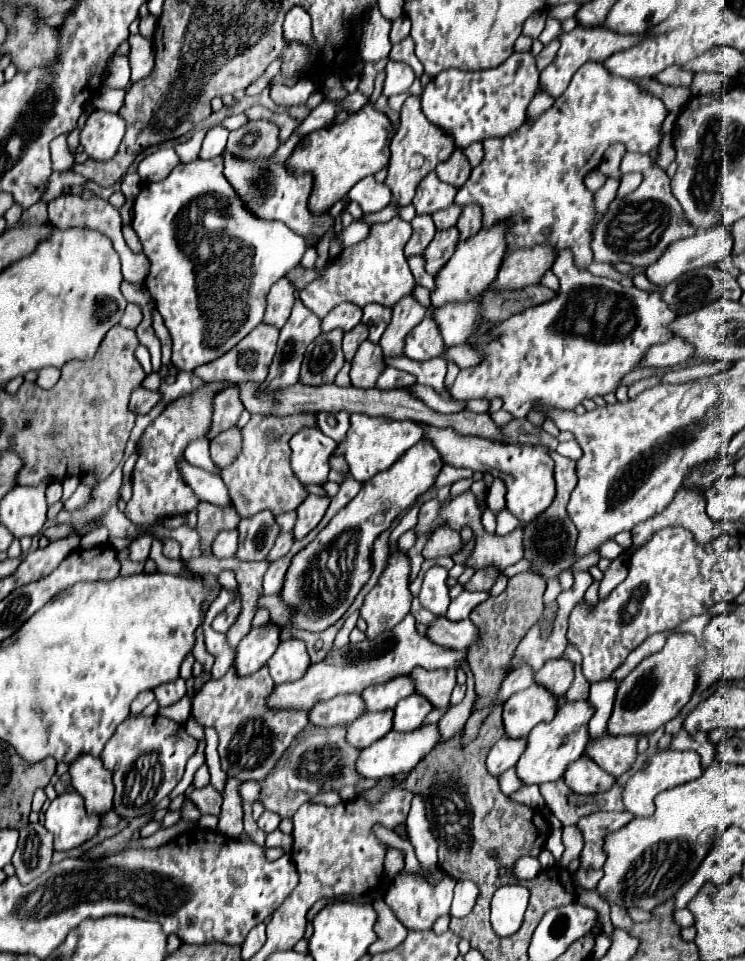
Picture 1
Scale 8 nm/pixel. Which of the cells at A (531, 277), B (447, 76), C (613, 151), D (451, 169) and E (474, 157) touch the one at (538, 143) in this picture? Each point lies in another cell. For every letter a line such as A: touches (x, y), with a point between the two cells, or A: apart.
A: touches (534, 246)
B: touches (505, 135)
C: touches (607, 148)
D: touches (467, 178)
E: touches (482, 157)

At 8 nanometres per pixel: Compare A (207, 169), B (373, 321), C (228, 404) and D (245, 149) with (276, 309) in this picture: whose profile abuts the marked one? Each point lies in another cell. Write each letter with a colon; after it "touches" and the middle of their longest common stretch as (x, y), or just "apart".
A: touches (268, 293)
B: apart
C: apart
D: apart

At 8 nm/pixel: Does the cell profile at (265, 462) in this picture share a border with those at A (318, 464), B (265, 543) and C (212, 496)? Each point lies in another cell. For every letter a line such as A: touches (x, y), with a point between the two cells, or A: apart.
A: touches (290, 453)
B: touches (260, 511)
C: touches (227, 490)

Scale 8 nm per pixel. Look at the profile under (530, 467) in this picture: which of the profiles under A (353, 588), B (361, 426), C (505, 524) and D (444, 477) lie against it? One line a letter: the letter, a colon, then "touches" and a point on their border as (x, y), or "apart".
A: touches (435, 449)
B: touches (422, 430)
C: touches (513, 515)
D: touches (458, 466)

